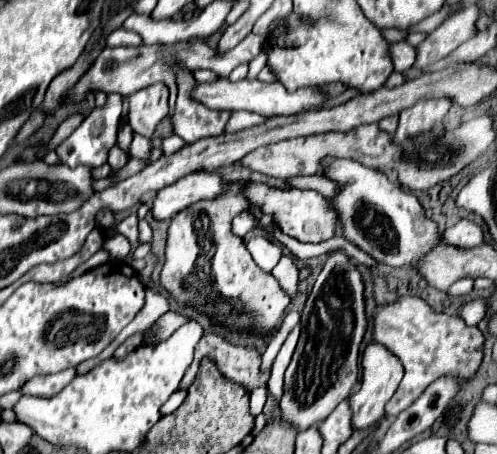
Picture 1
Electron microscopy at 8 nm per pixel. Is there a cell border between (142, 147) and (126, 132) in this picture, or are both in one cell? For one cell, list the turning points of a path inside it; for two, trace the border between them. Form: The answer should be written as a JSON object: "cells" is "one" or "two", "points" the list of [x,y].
{"cells":"two","points":[[130,158],[130,146],[132,140],[134,139],[135,133]]}

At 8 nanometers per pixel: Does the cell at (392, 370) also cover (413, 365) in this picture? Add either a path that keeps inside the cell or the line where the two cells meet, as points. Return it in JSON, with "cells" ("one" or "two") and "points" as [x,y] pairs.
{"cells":"two","points":[[381,345],[390,352],[395,353],[396,358],[400,360],[404,367],[404,377],[398,389],[390,398]]}

